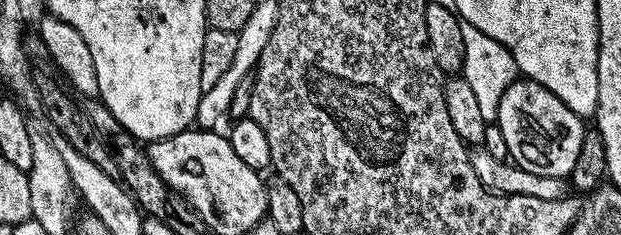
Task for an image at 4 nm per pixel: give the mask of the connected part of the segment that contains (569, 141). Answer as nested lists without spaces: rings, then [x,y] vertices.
[[[518,78],[517,82],[510,85],[507,93],[503,93],[503,101],[499,101],[499,113],[495,126],[503,133],[503,141],[507,141],[509,159],[517,166],[527,169],[527,173],[539,173],[539,177],[555,177],[565,179],[572,173],[576,158],[579,157],[580,146],[583,145],[586,124],[551,89],[543,89],[533,79]]]

